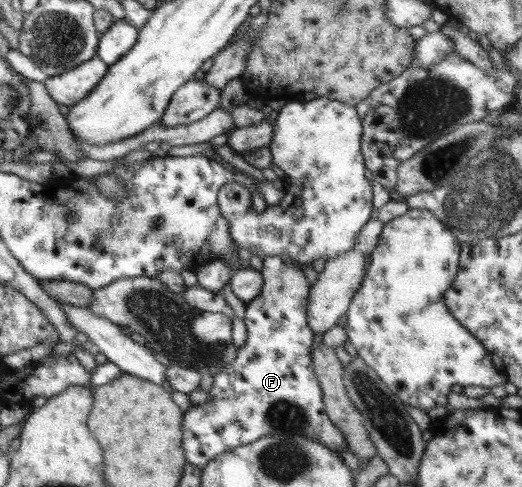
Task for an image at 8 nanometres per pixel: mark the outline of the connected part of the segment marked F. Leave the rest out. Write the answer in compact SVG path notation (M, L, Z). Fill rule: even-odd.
M277 255L263 258L261 274L265 281L261 293L249 302L245 309L245 345L238 349L233 363L214 376L210 389L211 399L207 403L191 407L183 415L181 449L184 451L186 463L195 467L204 468L208 461L218 455L256 442L266 435L302 435L307 439L316 439L339 456L340 451L347 445L341 430L325 415L322 389L312 370L310 350L314 335L304 316L311 286L305 281L304 273L299 267L286 265L281 256Z

